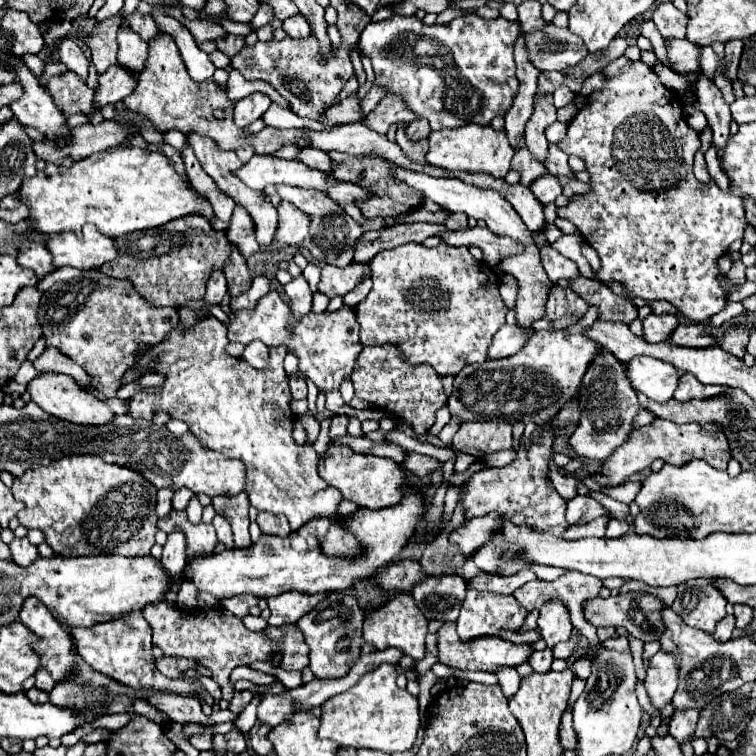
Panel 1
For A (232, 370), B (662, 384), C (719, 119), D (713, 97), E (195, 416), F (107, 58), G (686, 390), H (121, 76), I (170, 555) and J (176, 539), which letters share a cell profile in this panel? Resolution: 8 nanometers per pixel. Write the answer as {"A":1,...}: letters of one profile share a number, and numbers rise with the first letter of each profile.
{"A":1,"B":2,"C":3,"D":3,"E":1,"F":4,"G":5,"H":6,"I":7,"J":7}

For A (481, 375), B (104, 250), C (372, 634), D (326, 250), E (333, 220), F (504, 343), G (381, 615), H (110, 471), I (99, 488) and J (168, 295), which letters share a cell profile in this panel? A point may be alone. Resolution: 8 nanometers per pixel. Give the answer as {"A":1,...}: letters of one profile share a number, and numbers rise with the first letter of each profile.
{"A":1,"B":2,"C":3,"D":4,"E":4,"F":5,"G":3,"H":6,"I":6,"J":7}

